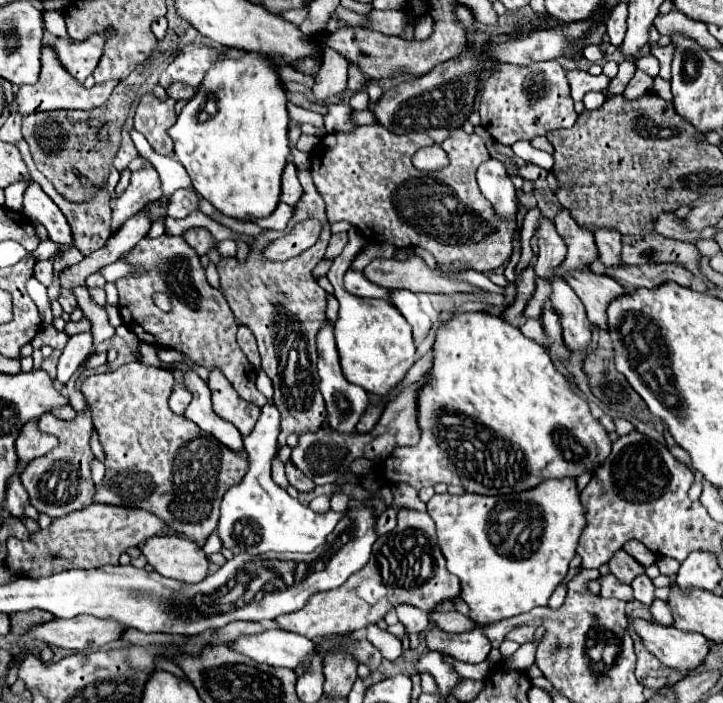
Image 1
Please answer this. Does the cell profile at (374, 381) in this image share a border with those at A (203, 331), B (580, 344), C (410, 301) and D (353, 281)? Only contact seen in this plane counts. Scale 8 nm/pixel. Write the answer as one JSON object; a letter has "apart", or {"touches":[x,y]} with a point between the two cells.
{"A":"apart","B":"apart","C":{"touches":[405,319]},"D":{"touches":[360,295]}}

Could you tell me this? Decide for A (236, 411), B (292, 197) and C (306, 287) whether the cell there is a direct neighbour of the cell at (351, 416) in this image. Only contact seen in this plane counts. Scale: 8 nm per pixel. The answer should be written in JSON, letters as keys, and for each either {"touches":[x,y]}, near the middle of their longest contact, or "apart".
{"A":"apart","B":"apart","C":{"touches":[318,373]}}

